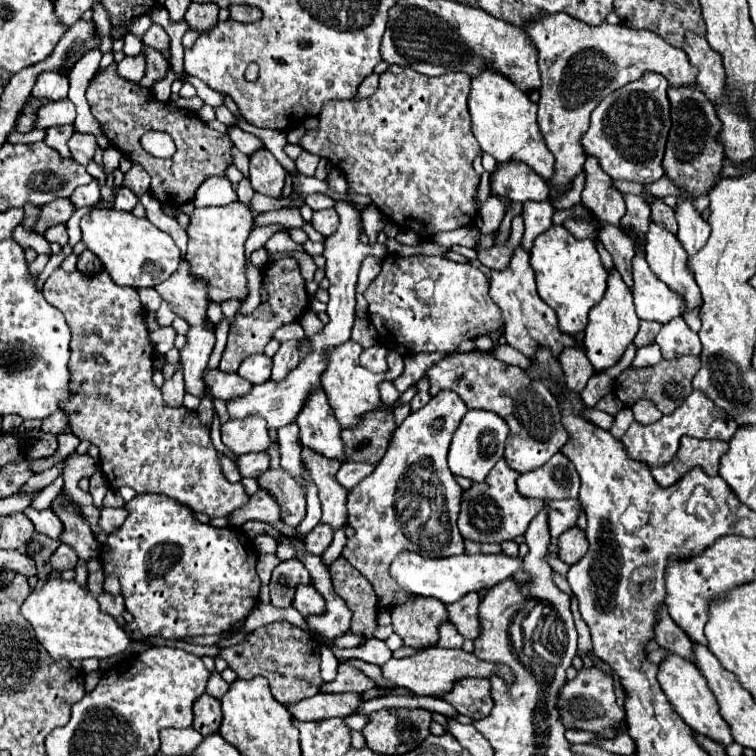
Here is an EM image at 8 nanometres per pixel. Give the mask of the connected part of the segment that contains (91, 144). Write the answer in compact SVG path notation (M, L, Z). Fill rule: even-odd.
M75 133L69 141L69 149L73 153L73 159L81 165L89 165L89 161L93 161L95 151L99 149L97 139L93 135L85 135L85 133Z

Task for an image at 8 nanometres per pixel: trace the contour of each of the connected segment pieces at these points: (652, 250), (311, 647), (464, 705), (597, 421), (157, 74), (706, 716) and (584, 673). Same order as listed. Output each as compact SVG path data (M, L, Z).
M651 223L647 233L645 257L651 271L655 271L655 275L683 299L683 313L701 309L703 301L699 295L699 285L695 283L691 269L687 267L687 253L673 233Z
M277 621L259 627L253 633L249 633L245 641L221 649L217 657L225 659L227 665L241 679L265 675L269 679L273 697L281 705L289 705L305 697L313 697L315 693L319 693L319 687L323 683L323 679L319 679L319 645L307 631L291 625L289 621Z
M459 679L453 691L449 691L447 695L441 695L439 699L451 703L461 715L483 719L489 715L493 707L489 689L491 689L489 679Z
M596 408L584 409L583 417L589 419L589 421L591 421L593 424L605 430L609 430L614 421L614 416L611 416Z
M147 49L145 51L147 53L147 75L141 79L143 81L143 87L151 87L153 83L157 83L157 81L161 81L165 75L167 75L167 71L169 71L169 61L159 53L159 51L155 51L155 49Z
M667 653L667 657L659 663L659 673L657 673L657 681L663 689L663 693L667 695L669 703L673 705L673 709L683 717L683 721L695 731L701 733L709 739L715 739L723 745L731 745L733 737L729 733L729 725L723 721L723 717L719 715L719 705L707 685L707 679L701 675L701 671L693 665L687 663L687 659L677 657Z
M597 667L581 669L573 681L567 681L563 685L563 691L559 695L559 713L567 729L577 727L583 731L595 731L607 739L615 737L615 725L625 719L625 711L615 701L613 677L609 673L599 671Z

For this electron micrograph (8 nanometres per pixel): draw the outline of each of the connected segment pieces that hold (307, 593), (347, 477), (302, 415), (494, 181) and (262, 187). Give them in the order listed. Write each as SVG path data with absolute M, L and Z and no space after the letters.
M299 585L295 587L295 599L293 599L293 607L303 615L311 615L311 613L323 613L325 611L325 601L323 597L315 591L313 585Z
M345 461L337 473L337 483L341 487L345 487L347 491L351 491L351 487L355 487L361 479L365 479L375 467L369 463L355 463L355 461Z
M315 387L315 395L307 399L307 407L299 411L295 423L301 429L301 443L329 459L345 459L343 443L339 437L339 421L327 403L327 395L321 387Z
M525 163L497 165L491 175L491 193L509 197L511 201L547 201L549 187L543 177L535 175Z
M259 149L251 155L249 179L257 193L263 193L267 197L279 197L285 185L285 177L287 177L287 171L271 155L271 151Z

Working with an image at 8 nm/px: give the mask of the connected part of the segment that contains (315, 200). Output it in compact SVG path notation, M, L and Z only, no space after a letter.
M325 193L309 195L309 197L305 199L305 203L307 203L313 211L317 211L317 209L329 209L329 207L333 207L333 205L335 205L335 201L333 201L329 195L325 195Z

